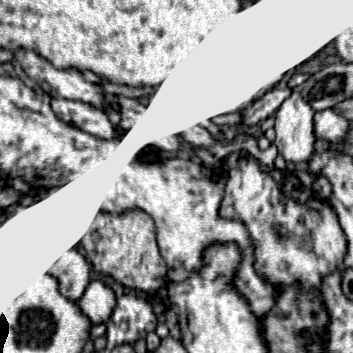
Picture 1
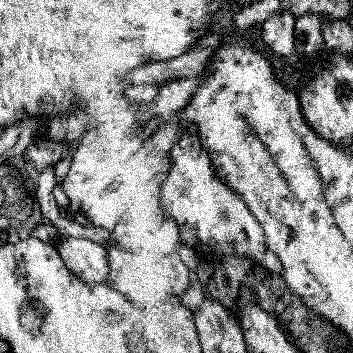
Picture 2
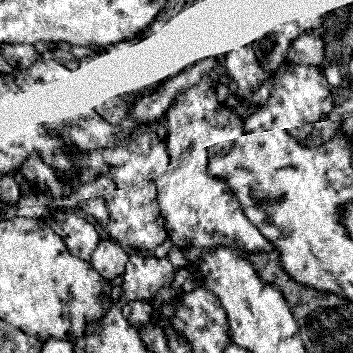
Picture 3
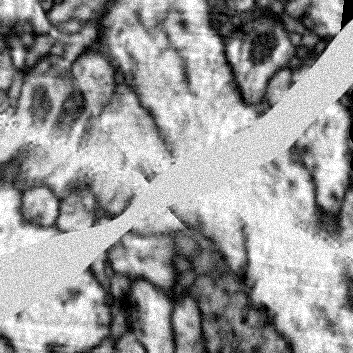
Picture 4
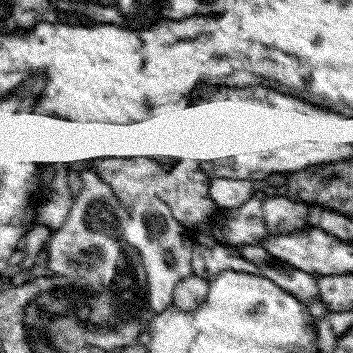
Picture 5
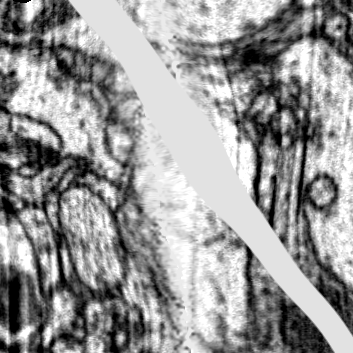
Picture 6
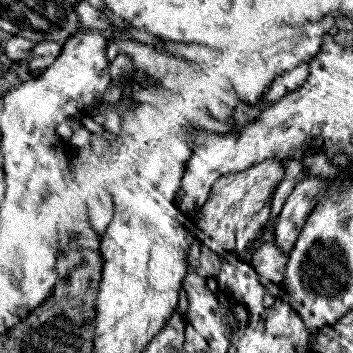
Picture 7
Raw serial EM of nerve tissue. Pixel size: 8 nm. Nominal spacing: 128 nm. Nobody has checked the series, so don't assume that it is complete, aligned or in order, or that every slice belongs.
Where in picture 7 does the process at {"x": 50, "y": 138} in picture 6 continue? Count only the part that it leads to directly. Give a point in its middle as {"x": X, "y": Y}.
{"x": 284, "y": 83}

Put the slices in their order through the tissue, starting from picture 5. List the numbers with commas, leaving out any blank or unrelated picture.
5, 4, 2, 3, 1, 7, 6

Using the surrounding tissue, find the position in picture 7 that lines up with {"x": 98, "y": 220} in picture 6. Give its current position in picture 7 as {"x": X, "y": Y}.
{"x": 223, "y": 206}

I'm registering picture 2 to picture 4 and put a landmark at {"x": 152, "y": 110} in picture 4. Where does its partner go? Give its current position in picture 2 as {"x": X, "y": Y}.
{"x": 221, "y": 174}

